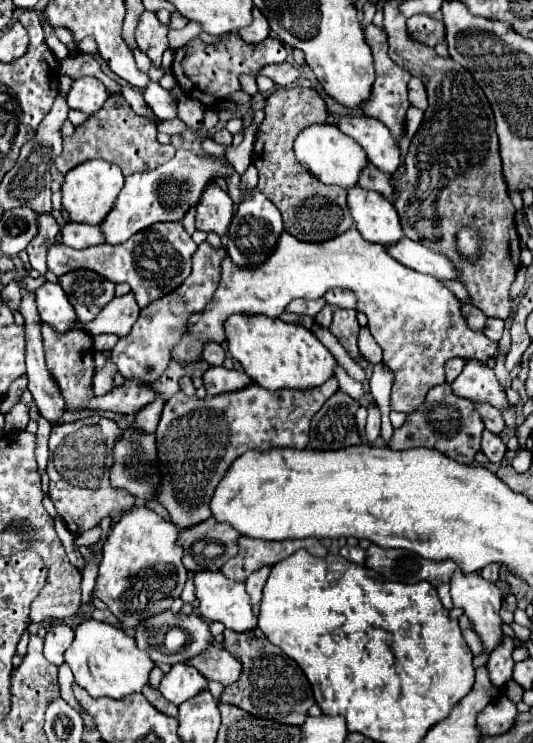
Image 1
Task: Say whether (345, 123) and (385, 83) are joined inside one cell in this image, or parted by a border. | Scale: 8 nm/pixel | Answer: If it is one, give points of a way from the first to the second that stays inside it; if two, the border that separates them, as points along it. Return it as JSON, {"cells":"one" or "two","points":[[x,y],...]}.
{"cells":"two","points":[[364,115],[383,122],[388,127],[388,130],[390,130],[395,143],[399,145]]}

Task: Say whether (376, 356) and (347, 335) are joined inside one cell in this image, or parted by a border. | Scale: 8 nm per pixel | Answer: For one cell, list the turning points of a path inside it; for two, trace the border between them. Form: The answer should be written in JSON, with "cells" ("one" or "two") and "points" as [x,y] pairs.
{"cells":"two","points":[[361,327],[358,332],[357,341],[359,342],[358,348],[360,349],[362,359]]}

